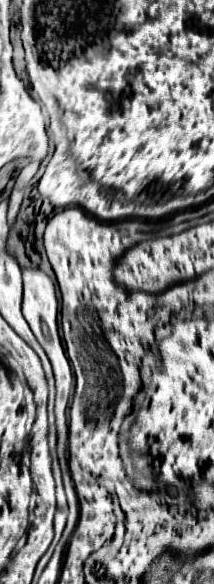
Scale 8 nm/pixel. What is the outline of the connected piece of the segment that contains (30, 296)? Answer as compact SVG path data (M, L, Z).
M28 267L22 269L24 275L24 301L22 301L22 313L32 329L32 333L36 335L38 343L44 347L46 355L50 357L52 369L54 369L54 377L56 377L56 395L60 395L60 399L68 399L68 395L72 395L74 389L74 373L72 373L72 365L70 359L62 347L62 341L58 337L58 299L56 299L56 287L52 283L52 279L40 269L40 267Z

